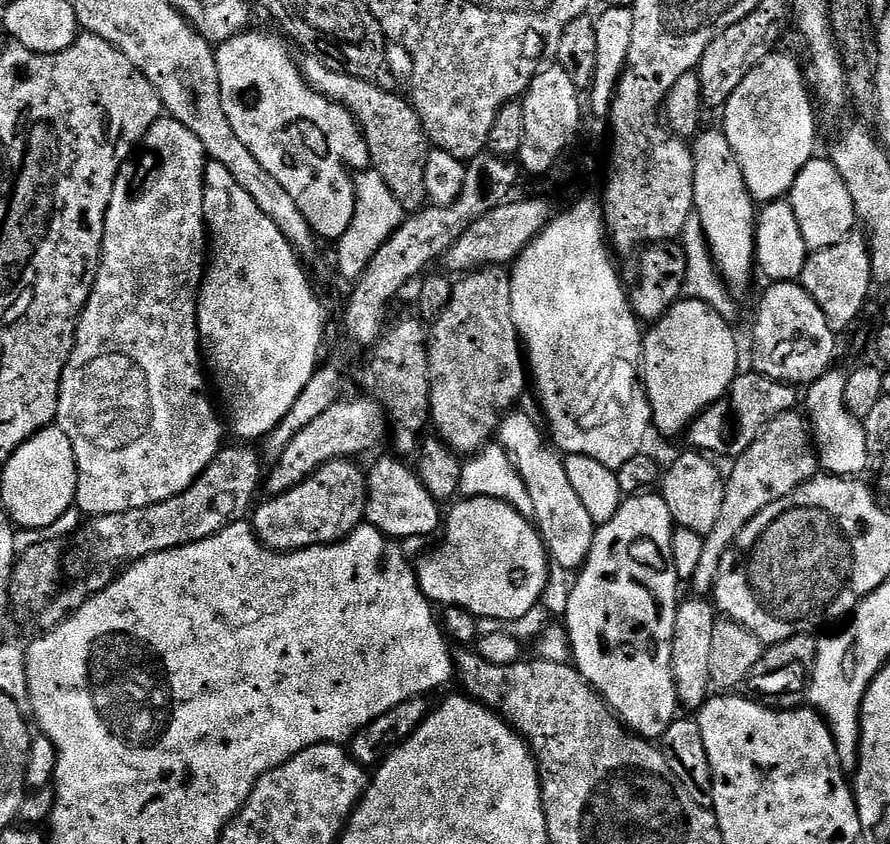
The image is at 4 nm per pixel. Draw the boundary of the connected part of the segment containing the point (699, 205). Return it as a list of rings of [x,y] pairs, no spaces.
[[[701,131],[695,137],[697,140],[691,141],[690,144],[692,161],[694,162],[694,202],[696,203],[694,212],[701,220],[702,230],[705,232],[705,238],[708,240],[709,250],[712,253],[717,271],[725,284],[736,289],[742,287],[751,278],[752,270],[754,272],[754,265],[757,263],[756,223],[758,208],[747,190],[738,159],[734,156],[730,142],[727,141],[723,131],[703,132]]]

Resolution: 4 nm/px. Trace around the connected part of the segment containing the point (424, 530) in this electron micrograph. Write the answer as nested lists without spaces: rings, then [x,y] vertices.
[[[382,458],[367,471],[365,521],[395,540],[420,538],[435,531],[437,533],[442,524],[439,503],[424,487],[417,473],[411,467],[409,469],[405,461],[394,458]]]

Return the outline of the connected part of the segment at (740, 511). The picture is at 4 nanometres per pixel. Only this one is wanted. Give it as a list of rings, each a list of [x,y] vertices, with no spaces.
[[[796,410],[774,418],[760,432],[757,440],[744,453],[735,457],[733,464],[736,465],[733,466],[732,473],[727,473],[726,476],[725,497],[722,500],[722,512],[718,517],[718,522],[715,523],[712,531],[703,537],[702,547],[694,560],[696,569],[692,572],[692,592],[697,597],[704,598],[711,593],[718,574],[718,566],[722,562],[722,554],[726,554],[726,550],[736,541],[736,535],[740,533],[742,526],[746,526],[746,522],[750,522],[750,518],[754,518],[754,514],[758,514],[763,508],[774,503],[775,500],[780,500],[786,494],[793,492],[798,486],[802,486],[807,480],[812,480],[818,475],[816,450],[813,447],[809,421]]]

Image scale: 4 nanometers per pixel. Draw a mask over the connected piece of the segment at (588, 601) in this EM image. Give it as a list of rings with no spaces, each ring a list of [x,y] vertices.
[[[656,492],[631,495],[619,506],[614,518],[597,527],[593,546],[566,602],[566,621],[573,665],[580,663],[580,636],[668,636],[672,654],[674,626],[680,603],[678,567],[672,552],[674,521],[663,497]]]

